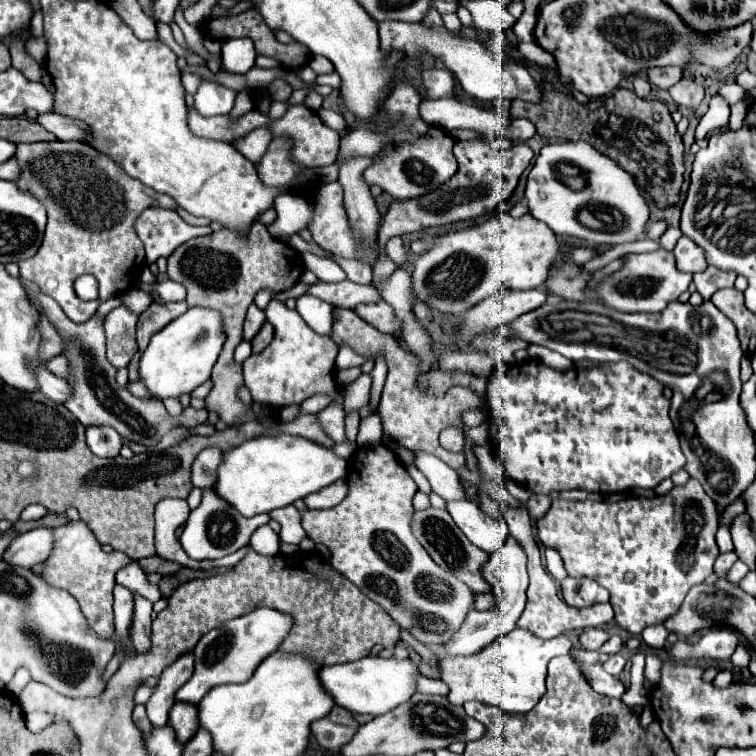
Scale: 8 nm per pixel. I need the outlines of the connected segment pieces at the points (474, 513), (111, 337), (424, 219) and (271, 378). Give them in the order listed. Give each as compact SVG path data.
M471 500L447 502L447 512L453 516L455 524L469 538L469 542L487 554L499 550L509 536L507 522L503 518L489 520L489 516L481 512L479 504Z
M115 308L105 318L107 332L107 358L117 368L127 368L133 354L139 350L135 342L135 324L139 314L129 308Z
M477 138L477 140L465 140L465 142L457 142L455 144L455 158L459 162L459 170L455 172L455 176L451 180L447 180L445 184L439 186L439 190L431 190L423 196L411 198L411 200L393 200L389 204L387 214L381 218L379 230L377 230L377 252L379 258L373 264L373 286L377 282L381 282L383 278L387 278L397 264L389 260L387 252L385 252L385 244L389 238L393 236L403 236L421 228L429 228L429 226L443 226L443 224L451 224L457 220L467 220L467 218L475 218L481 216L487 210L493 210L497 204L501 204L503 200L507 200L523 170L529 166L533 152L527 144L515 144L511 148L511 156L507 152L501 150L493 150L485 140Z
M271 300L265 312L267 320L275 328L275 338L261 354L251 354L243 362L245 386L249 388L253 402L261 402L279 410L289 404L301 404L313 394L329 394L337 400L337 404L343 404L345 394L341 388L337 388L333 378L337 344L327 336L307 328L299 312L289 310L281 300Z

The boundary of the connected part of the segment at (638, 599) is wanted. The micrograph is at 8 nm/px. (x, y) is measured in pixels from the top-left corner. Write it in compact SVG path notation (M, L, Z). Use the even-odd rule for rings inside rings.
M693 478L685 486L675 486L671 492L653 498L631 496L617 502L569 502L557 498L551 502L547 514L535 524L535 534L541 544L559 552L569 576L591 578L609 590L615 622L631 636L639 636L647 626L663 624L671 618L679 610L689 588L713 574L713 562L719 556L715 532L717 506Z

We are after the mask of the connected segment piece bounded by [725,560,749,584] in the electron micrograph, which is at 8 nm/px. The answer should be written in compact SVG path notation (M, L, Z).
M737 560L736 563L732 566L731 570L727 572L727 580L729 582L735 582L735 584L739 584L745 576L747 576L747 572L749 572L749 568L743 564L741 560Z

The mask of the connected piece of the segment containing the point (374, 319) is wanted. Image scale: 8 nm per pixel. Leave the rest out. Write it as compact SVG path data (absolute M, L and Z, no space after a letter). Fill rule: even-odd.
M381 300L377 304L359 304L355 308L355 312L363 320L367 320L371 326L379 328L385 334L395 334L397 330L401 330L401 322L397 320L393 308L385 300Z

